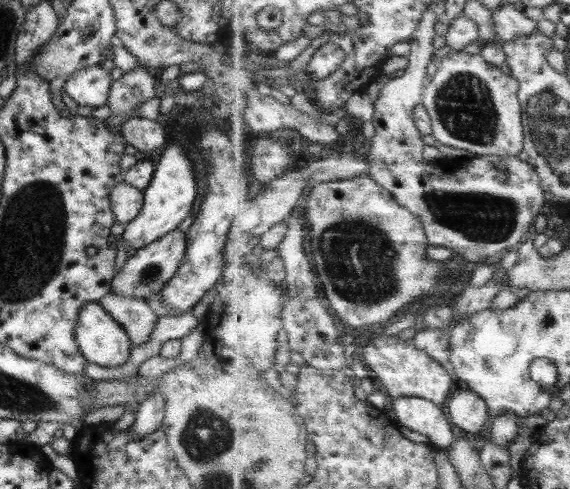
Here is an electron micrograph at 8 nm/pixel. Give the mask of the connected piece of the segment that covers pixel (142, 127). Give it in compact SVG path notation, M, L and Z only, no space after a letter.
M129 117L120 126L120 134L126 144L131 144L137 151L153 154L155 150L165 148L163 124L159 120Z

